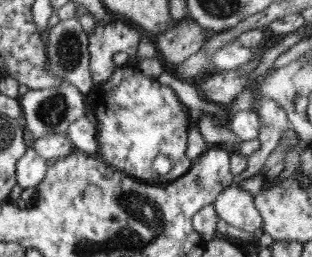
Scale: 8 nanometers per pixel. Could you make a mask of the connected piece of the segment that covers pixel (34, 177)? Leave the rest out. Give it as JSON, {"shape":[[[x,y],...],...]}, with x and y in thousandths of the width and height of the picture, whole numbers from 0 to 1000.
{"shape":[[[87,576],[51,642],[51,708],[71,732],[115,732],[144,689],[157,634],[125,576]]]}

